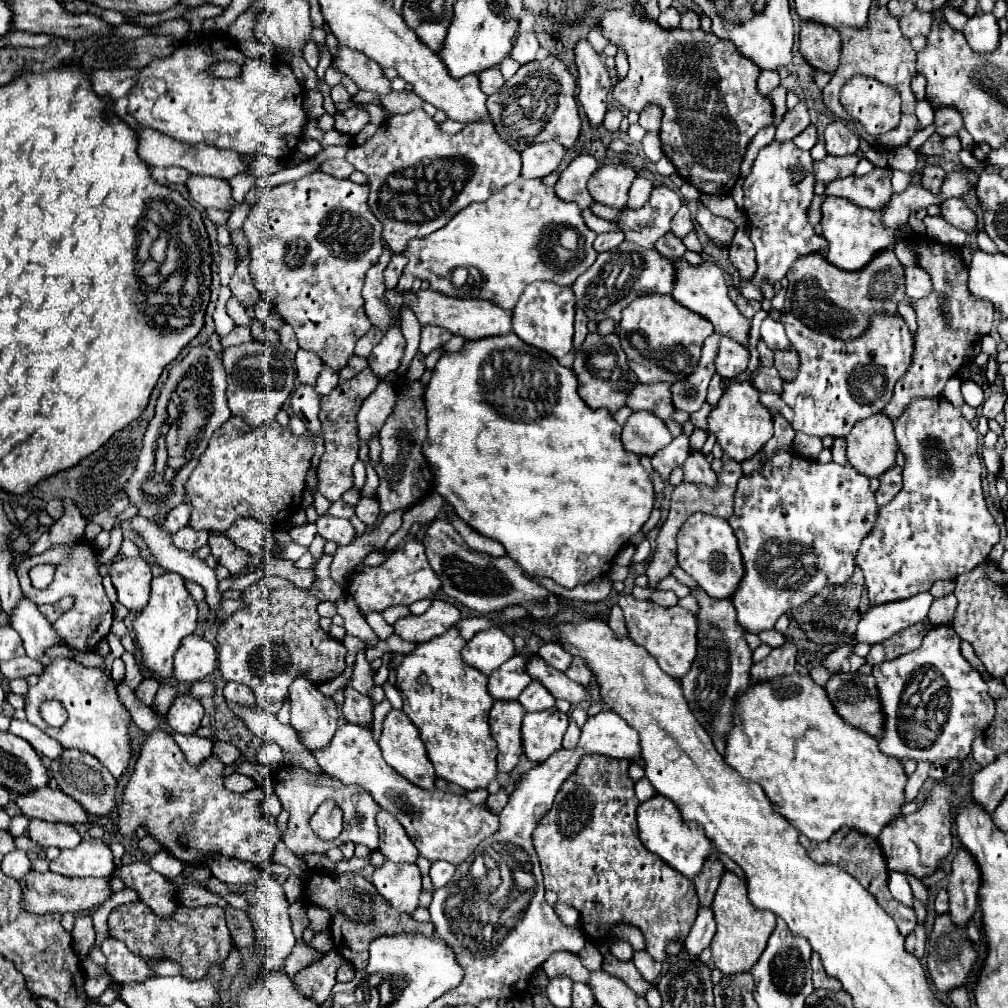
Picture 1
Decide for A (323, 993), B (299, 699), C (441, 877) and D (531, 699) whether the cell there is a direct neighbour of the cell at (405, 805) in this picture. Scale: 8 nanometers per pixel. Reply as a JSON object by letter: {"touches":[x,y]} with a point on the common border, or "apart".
{"A":"apart","B":{"touches":[331,739]},"C":{"touches":[444,860]},"D":"apart"}

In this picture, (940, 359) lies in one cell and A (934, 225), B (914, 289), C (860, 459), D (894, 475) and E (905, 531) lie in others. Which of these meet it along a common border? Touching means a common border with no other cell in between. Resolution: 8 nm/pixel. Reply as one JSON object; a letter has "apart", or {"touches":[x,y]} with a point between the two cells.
{"A":{"touches":[941,242]},"B":{"touches":[930,283]},"C":{"touches":[888,416]},"D":"apart","E":{"touches":[912,403]}}

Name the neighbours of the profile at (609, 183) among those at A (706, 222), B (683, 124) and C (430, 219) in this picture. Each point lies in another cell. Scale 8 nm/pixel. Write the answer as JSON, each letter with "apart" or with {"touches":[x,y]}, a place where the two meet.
{"A":"apart","B":"apart","C":"apart"}

